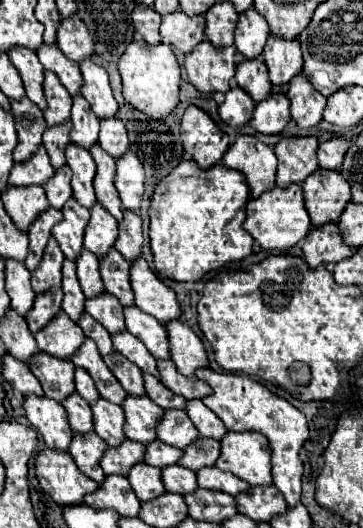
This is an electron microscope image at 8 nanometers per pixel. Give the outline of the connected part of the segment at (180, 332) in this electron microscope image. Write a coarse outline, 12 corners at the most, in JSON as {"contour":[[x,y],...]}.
{"contour":[[180,319],[168,321],[170,357],[194,377],[208,365],[204,343]]}

